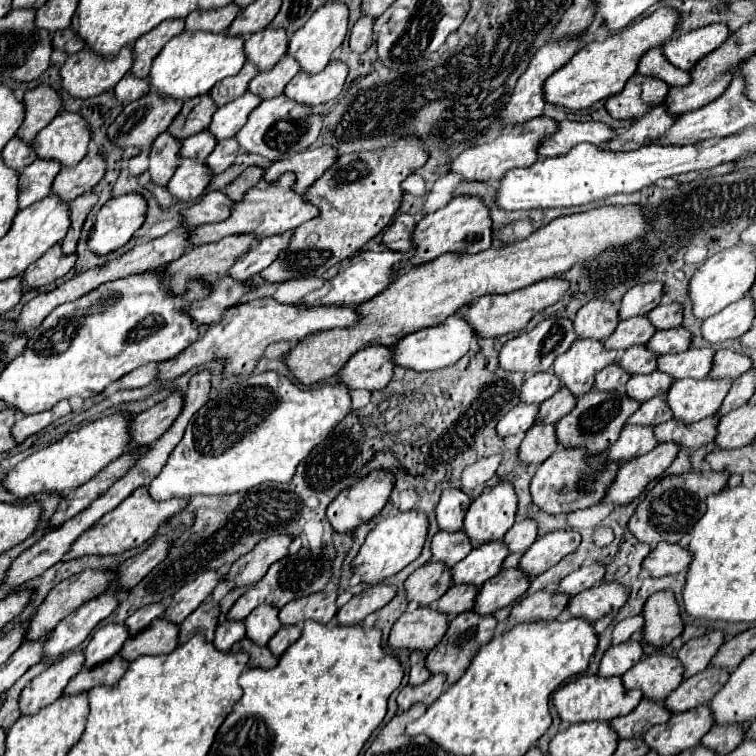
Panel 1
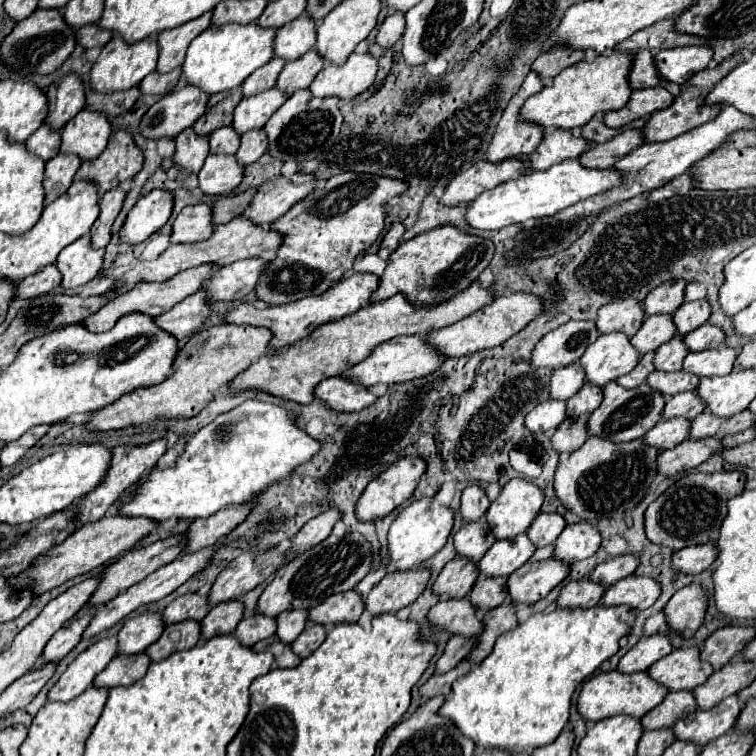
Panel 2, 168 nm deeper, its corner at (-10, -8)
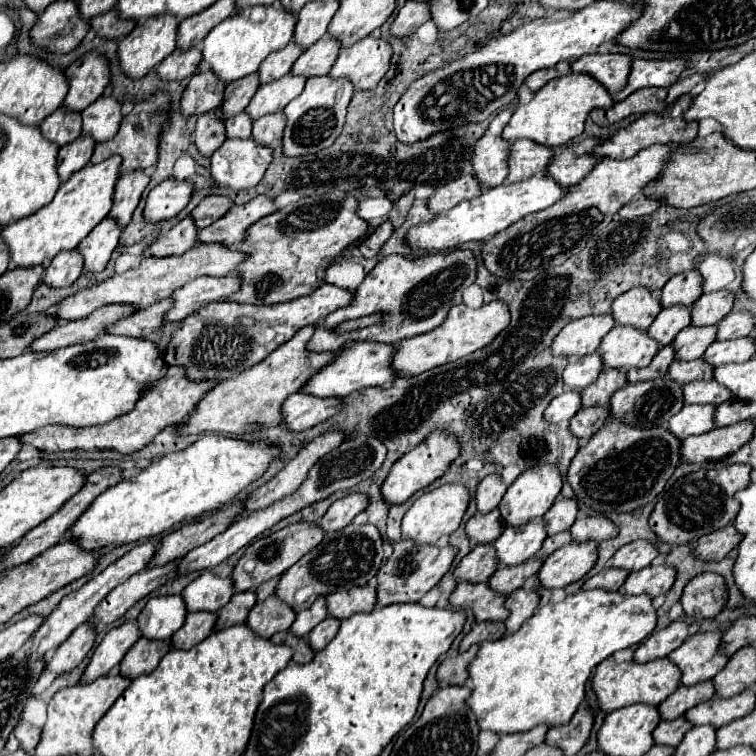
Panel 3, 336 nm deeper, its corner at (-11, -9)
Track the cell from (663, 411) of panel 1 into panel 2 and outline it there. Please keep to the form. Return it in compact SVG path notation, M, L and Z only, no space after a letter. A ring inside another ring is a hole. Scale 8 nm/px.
M678 392L668 400L662 418L668 420L674 416L684 416L688 420L694 420L704 410L706 406L702 404L702 398L698 396L698 392Z

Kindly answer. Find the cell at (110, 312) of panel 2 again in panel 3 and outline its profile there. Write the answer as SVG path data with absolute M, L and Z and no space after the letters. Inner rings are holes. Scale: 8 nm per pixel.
M121 303L103 305L103 307L95 309L89 317L83 317L77 321L63 321L59 327L55 327L49 333L45 333L43 337L39 337L39 341L35 341L35 345L31 345L31 349L51 351L51 349L59 349L63 345L97 339L99 335L105 333L107 325L111 327L119 319L123 319L135 311L137 311L137 307L133 307L133 305L121 305Z

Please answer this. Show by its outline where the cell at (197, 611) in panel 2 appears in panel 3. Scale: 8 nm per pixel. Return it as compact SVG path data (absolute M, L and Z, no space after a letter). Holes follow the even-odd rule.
M203 571L181 591L181 597L189 613L195 613L195 611L217 613L231 599L233 593L235 589L231 579L219 579L209 571Z

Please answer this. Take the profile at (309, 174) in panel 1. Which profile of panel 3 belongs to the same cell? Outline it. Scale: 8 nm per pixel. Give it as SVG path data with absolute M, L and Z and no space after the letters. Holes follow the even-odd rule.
M259 195L239 207L233 205L227 215L223 215L219 221L215 221L213 225L199 231L199 241L201 243L215 241L215 243L223 243L233 249L243 243L243 239L253 223L275 213L277 209L279 207L275 205L275 201L267 195Z

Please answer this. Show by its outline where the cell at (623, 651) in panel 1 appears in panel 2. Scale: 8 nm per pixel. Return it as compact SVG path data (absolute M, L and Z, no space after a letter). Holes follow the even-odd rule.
M664 634L644 636L644 638L640 638L640 642L632 650L628 650L622 656L618 670L628 672L628 674L648 670L656 660L664 658L670 650L672 650L672 644L670 644L668 636L664 636Z

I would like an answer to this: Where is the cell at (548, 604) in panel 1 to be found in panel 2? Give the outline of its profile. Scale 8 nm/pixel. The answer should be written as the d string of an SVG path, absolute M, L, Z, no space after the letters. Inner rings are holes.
M580 580L580 582L568 582L558 598L558 606L560 608L592 608L600 602L600 598L604 596L606 586L604 584L594 584L592 580Z

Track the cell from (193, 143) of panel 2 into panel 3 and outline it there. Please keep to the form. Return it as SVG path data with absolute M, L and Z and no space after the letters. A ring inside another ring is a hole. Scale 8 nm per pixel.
M213 113L207 115L199 115L195 131L193 131L193 141L197 151L203 157L211 157L225 141L225 129L223 129L223 121L219 121Z

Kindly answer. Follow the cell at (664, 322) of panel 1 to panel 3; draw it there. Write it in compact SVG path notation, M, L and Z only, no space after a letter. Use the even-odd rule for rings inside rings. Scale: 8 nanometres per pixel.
M715 291L701 295L691 307L691 325L715 325L721 321L733 307L733 295L729 291Z

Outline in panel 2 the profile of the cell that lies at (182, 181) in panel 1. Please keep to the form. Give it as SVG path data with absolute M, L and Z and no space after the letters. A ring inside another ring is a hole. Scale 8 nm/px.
M210 154L198 172L200 190L204 194L220 196L232 192L244 180L244 166L238 164L236 156Z

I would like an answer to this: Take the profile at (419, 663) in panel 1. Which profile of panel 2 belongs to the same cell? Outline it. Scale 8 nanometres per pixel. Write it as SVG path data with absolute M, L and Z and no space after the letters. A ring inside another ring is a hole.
M452 636L450 642L446 644L444 654L436 662L436 674L444 674L452 670L462 658L466 658L474 650L476 638L464 638L464 636Z

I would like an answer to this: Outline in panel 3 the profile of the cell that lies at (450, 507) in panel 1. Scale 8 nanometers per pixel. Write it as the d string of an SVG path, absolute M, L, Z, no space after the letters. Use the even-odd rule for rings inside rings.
M487 475L485 479L481 479L475 489L477 511L479 513L493 511L499 505L505 489L507 489L507 485L501 481L501 475Z

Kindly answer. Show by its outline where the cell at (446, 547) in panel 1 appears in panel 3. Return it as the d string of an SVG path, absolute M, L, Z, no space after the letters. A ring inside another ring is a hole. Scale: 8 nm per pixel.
M493 509L491 513L487 515L473 515L467 525L465 525L465 531L467 531L467 537L473 545L487 545L487 543L493 543L505 529L505 523L501 521L501 515L499 515L499 509Z

